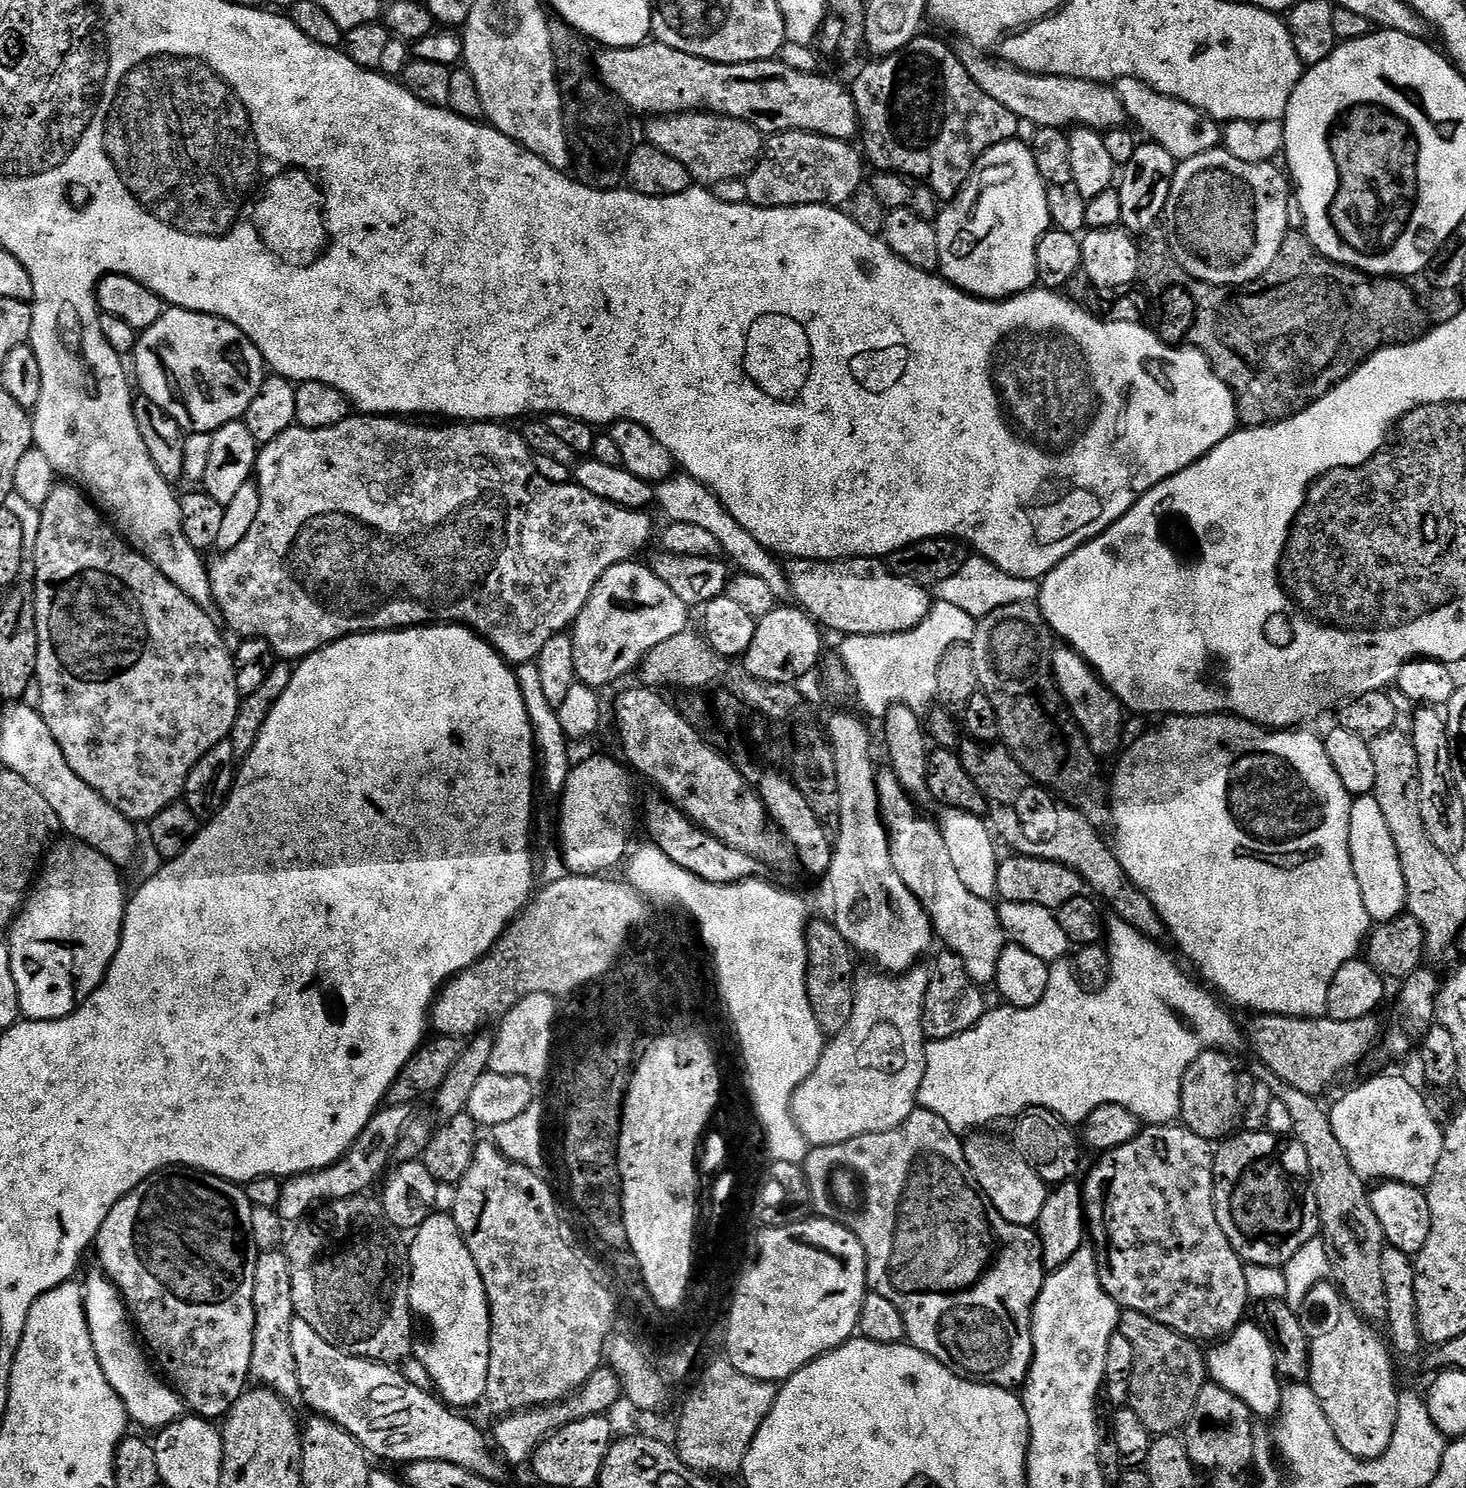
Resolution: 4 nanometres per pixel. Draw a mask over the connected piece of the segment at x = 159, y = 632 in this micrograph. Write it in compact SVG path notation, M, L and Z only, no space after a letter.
M68 482L57 483L43 508L39 509L41 526L38 533L36 566L36 621L38 622L38 660L35 678L41 686L41 700L38 703L40 717L50 726L50 734L54 734L54 742L62 746L62 754L66 754L66 762L70 762L70 770L86 786L98 790L110 806L114 806L127 820L147 822L153 820L166 806L177 803L183 797L188 775L203 756L223 740L229 739L234 726L234 718L238 718L242 699L236 681L236 661L233 649L228 648L220 628L211 619L209 612L202 610L170 578L166 578L140 552L137 552L115 527L106 519L99 507L79 487Z

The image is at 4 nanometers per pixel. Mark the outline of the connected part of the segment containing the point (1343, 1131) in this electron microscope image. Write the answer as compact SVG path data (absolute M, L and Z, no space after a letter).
M1376 1076L1352 1088L1330 1108L1334 1135L1365 1182L1401 1180L1424 1188L1442 1158L1444 1128L1432 1117L1424 1096L1400 1076Z

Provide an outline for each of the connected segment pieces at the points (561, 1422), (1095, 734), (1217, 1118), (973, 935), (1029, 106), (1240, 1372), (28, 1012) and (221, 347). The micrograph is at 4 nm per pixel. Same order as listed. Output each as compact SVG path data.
M602 1366L582 1387L577 1388L571 1396L567 1396L566 1399L560 1400L556 1404L541 1406L539 1408L525 1408L523 1412L510 1412L501 1415L499 1419L497 1419L500 1421L496 1424L496 1440L494 1436L495 1447L498 1449L499 1455L503 1457L509 1465L511 1465L510 1463L520 1464L523 1460L524 1463L531 1461L532 1453L535 1452L536 1447L539 1446L543 1440L547 1440L552 1433L560 1428L565 1428L570 1422L580 1420L583 1416L602 1416L608 1414L611 1407L618 1402L620 1397L622 1397L621 1379L616 1375L612 1368Z
M1060 646L1052 654L1052 677L1056 680L1056 690L1060 692L1065 704L1068 706L1072 717L1076 719L1076 725L1084 731L1094 754L1101 758L1107 758L1120 744L1120 738L1125 735L1126 709L1120 699L1100 681L1100 675L1082 659L1072 648Z
M1205 1049L1183 1076L1180 1091L1181 1121L1194 1134L1209 1142L1218 1142L1230 1136L1237 1129L1242 1112L1237 1096L1238 1072L1227 1056L1229 1055L1221 1049Z
M884 770L877 775L876 782L880 814L888 830L889 848L898 874L932 920L932 930L939 943L941 940L947 951L958 954L958 958L966 962L966 974L970 974L976 984L991 985L996 979L998 958L1006 947L1006 937L996 913L997 905L966 890L958 878L958 870L954 870L954 862L946 850L946 842L942 842L939 827L920 816L921 809L900 785L899 778L890 770Z
M975 50L961 51L959 58L966 66L970 78L990 94L997 102L1002 102L1010 114L1014 114L1025 124L1034 124L1037 128L1062 128L1071 129L1073 126L1092 128L1096 132L1105 134L1112 129L1123 129L1126 124L1124 107L1116 94L1115 87L1099 80L1079 80L1069 76L1039 76L1033 72L1023 72L1021 68L1013 68L995 58L989 58Z
M1245 1322L1213 1348L1216 1349L1212 1353L1209 1351L1206 1356L1209 1377L1226 1390L1230 1390L1230 1394L1242 1398L1253 1417L1275 1417L1280 1410L1282 1377L1276 1371L1276 1349L1269 1333L1265 1332L1259 1323Z
M68 838L65 841L65 844L57 843L45 855L34 891L27 897L23 909L17 912L10 925L12 937L6 940L10 966L14 966L14 982L18 982L20 1011L28 1022L58 1022L73 1015L108 975L108 967L116 957L120 935L124 932L126 892L124 896L121 869L81 840Z
M169 307L154 322L154 326L143 329L136 342L134 361L136 360L136 376L140 379L139 391L150 397L185 433L217 432L235 420L243 421L246 410L250 410L250 402L262 390L262 382L266 375L266 365L262 354L242 334L238 326L226 322L217 316L202 314L185 308Z

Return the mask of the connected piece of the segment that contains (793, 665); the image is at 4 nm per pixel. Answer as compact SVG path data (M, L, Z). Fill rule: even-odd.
M777 606L770 614L759 617L754 630L754 642L750 642L750 650L743 654L744 668L762 682L795 684L808 672L817 671L816 663L824 652L825 633L803 608L791 607Z

